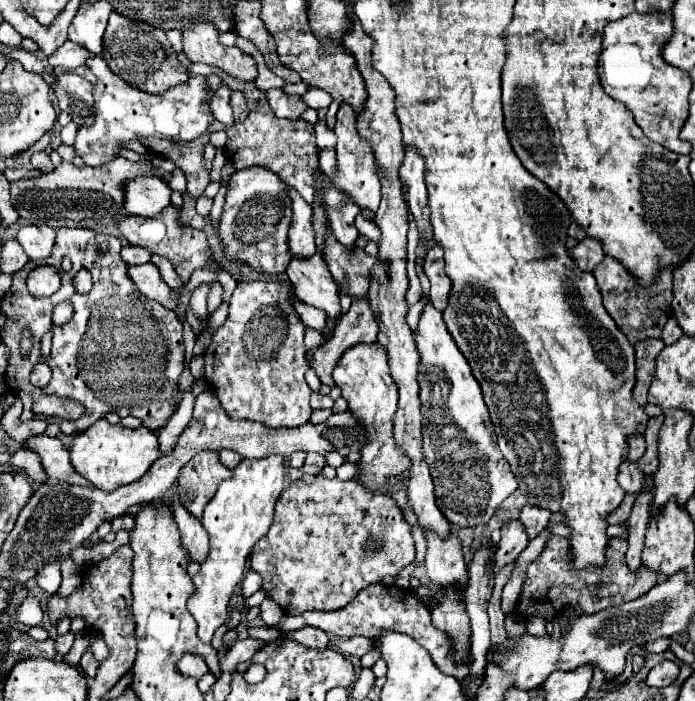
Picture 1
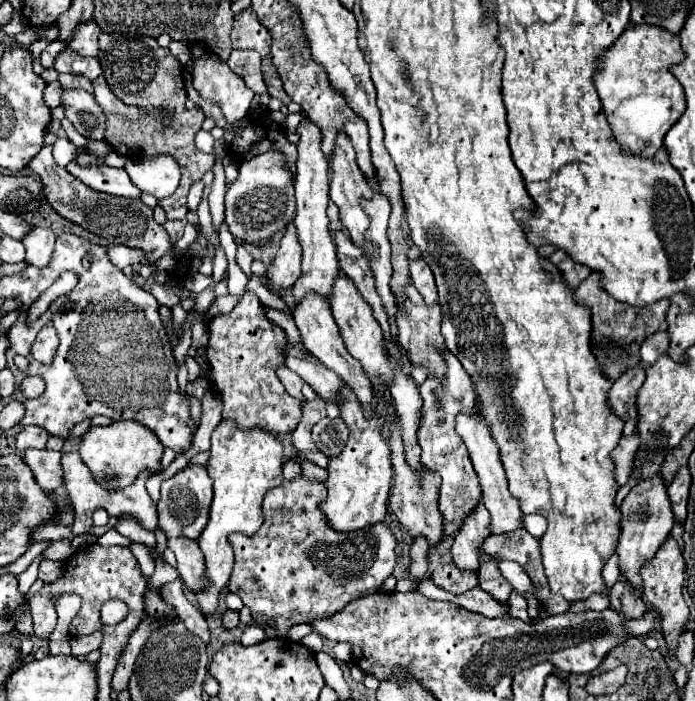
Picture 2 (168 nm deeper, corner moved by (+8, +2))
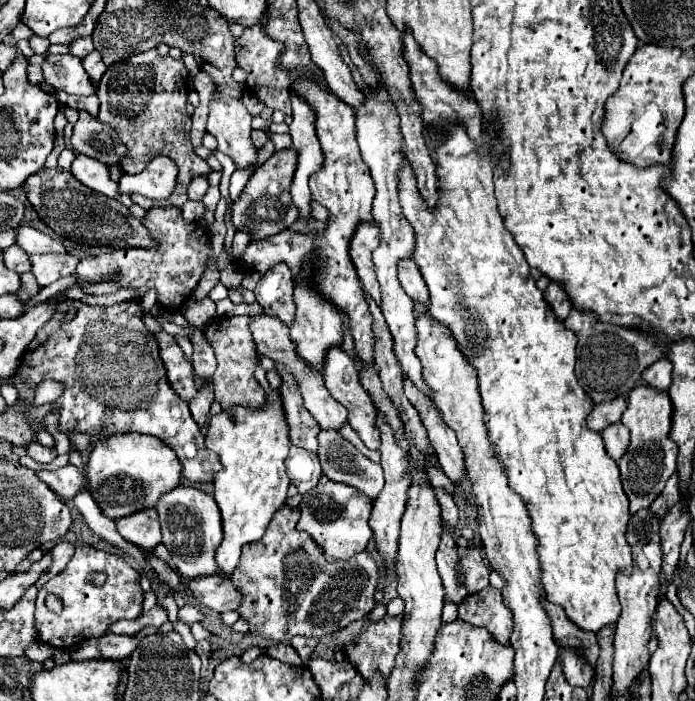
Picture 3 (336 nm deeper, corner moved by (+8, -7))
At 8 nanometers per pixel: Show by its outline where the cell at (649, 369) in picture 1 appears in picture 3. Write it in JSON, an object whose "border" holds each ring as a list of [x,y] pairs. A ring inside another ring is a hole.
{"border":[[[615,398],[615,400],[611,400],[611,402],[595,404],[593,410],[591,410],[591,414],[587,416],[587,428],[599,432],[599,430],[603,430],[603,428],[609,426],[609,424],[619,422],[625,408],[627,408],[625,398]]]}

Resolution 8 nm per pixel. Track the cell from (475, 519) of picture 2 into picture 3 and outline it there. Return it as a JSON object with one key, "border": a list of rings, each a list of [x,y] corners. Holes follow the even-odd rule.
{"border":[[[405,380],[405,394],[419,412],[419,418],[427,430],[429,442],[435,448],[435,454],[439,458],[443,472],[449,476],[449,480],[455,480],[457,490],[467,492],[465,480],[463,480],[463,474],[465,474],[463,450],[457,442],[455,432],[443,422],[443,418],[439,418],[439,412],[435,410],[433,402],[429,402],[429,398],[421,390],[417,390],[409,380]]]}

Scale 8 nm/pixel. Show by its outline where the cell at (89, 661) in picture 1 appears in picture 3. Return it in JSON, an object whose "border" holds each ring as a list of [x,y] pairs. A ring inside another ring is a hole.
{"border":[[[107,634],[99,640],[99,650],[101,656],[105,658],[117,658],[117,660],[127,660],[135,648],[137,648],[137,638],[135,636],[115,636]]]}

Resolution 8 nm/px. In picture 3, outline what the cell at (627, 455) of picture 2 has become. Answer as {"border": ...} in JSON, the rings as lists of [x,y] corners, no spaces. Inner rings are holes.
{"border":[[[615,422],[615,426],[607,426],[599,434],[603,438],[607,454],[613,460],[619,460],[625,454],[627,446],[629,446],[629,430],[621,422]]]}

